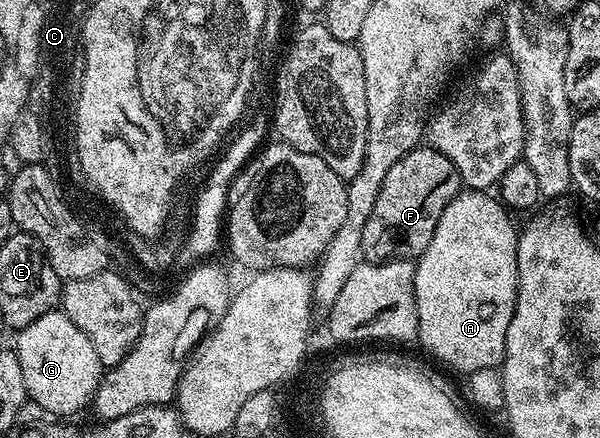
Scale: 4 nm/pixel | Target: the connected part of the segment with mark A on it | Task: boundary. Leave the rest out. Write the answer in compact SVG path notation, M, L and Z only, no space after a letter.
M462 189L451 200L451 204L447 204L447 208L443 208L443 216L439 216L439 224L435 228L435 232L431 236L431 244L427 244L427 248L416 259L415 265L415 300L417 301L417 332L419 342L422 342L435 357L441 362L446 362L449 366L454 366L457 370L468 372L478 370L484 366L494 368L500 367L505 360L505 341L507 340L507 324L511 324L511 316L515 312L515 304L517 303L517 235L518 227L513 227L513 222L509 219L510 211L507 209L500 197L494 196L492 193L483 190Z

